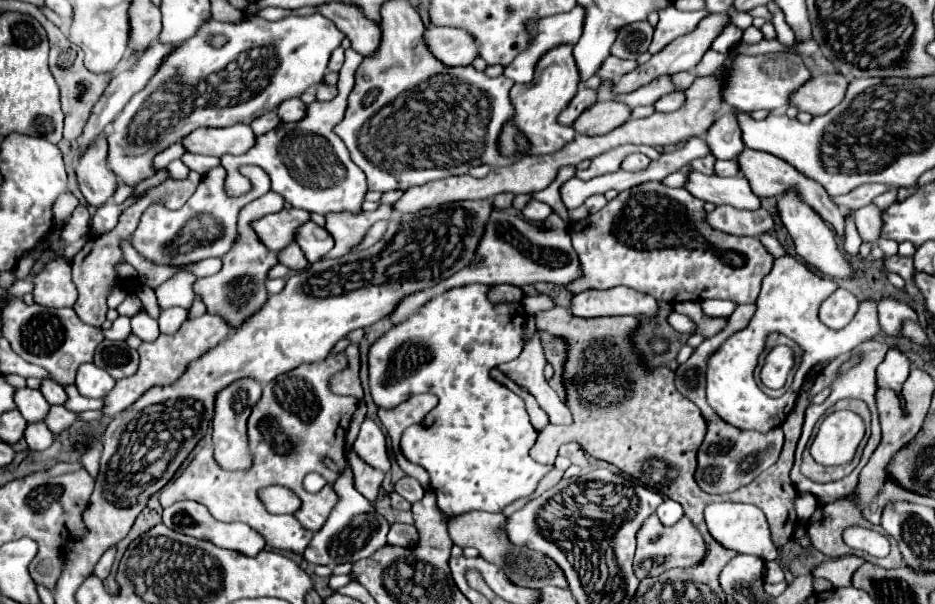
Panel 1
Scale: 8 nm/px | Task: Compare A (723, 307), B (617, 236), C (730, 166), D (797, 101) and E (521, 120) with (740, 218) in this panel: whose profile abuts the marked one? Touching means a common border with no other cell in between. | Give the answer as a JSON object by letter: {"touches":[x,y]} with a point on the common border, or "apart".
{"A":"apart","B":{"touches":[713,227]},"C":"apart","D":"apart","E":"apart"}

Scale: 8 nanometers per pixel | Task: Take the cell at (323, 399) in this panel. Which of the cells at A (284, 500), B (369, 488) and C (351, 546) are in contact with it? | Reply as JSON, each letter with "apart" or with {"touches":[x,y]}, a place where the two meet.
{"A":{"touches":[285,487]},"B":{"touches":[346,458]},"C":{"touches":[329,514]}}

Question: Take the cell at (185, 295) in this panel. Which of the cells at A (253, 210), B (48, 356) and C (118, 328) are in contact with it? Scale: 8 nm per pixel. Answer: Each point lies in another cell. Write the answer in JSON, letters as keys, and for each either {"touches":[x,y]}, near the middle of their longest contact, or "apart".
{"A":{"touches":[193,286]},"B":"apart","C":"apart"}

